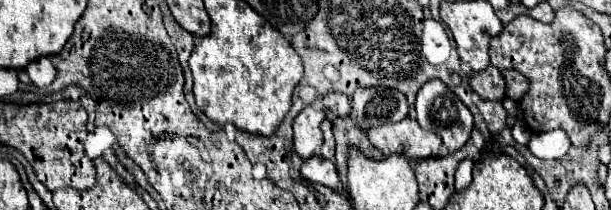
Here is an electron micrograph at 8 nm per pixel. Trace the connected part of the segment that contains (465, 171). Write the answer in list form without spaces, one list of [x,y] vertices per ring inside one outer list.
[[[471,158],[462,160],[455,172],[455,190],[456,192],[462,191],[472,181],[472,169],[474,162]]]

